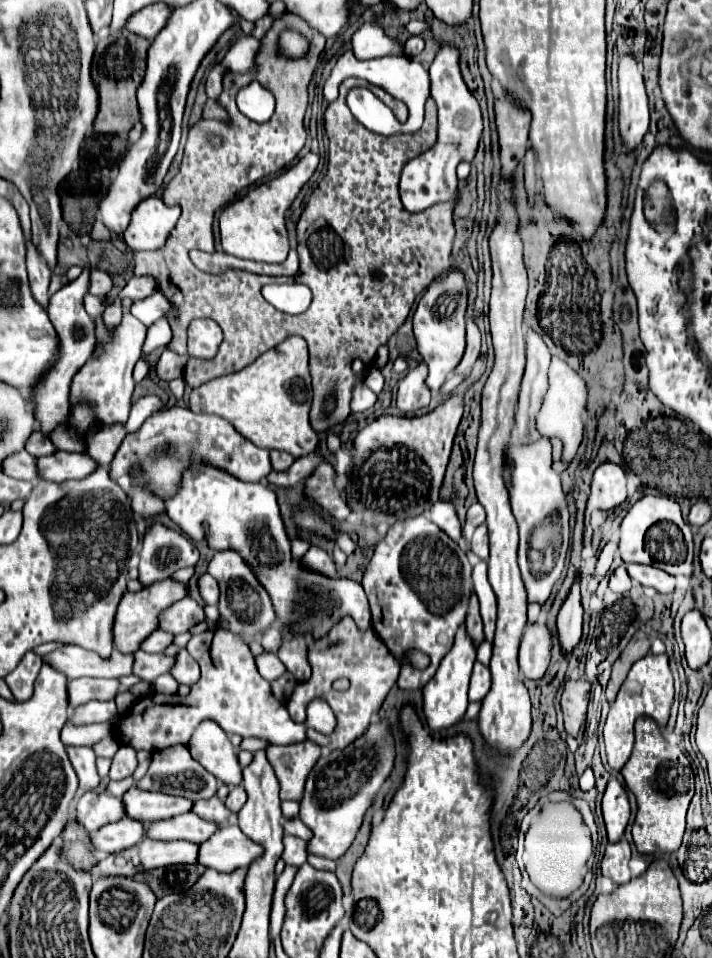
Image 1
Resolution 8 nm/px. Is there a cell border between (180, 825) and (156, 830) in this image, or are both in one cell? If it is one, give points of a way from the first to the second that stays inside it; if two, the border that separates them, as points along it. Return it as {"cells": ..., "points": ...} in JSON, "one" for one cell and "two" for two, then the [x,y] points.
{"cells":"one","points":[[168,830]]}

